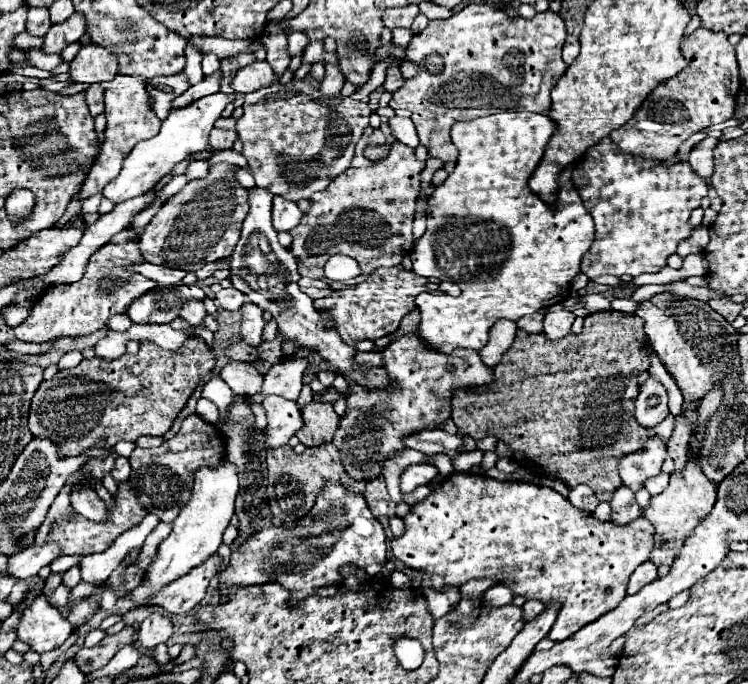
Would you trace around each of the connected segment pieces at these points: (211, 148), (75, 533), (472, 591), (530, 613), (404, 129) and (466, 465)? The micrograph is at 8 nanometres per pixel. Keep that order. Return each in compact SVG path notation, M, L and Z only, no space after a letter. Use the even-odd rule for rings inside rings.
M214 128L210 138L208 138L208 150L200 152L200 154L194 154L196 160L208 160L214 152L222 152L222 150L230 150L232 144L236 142L238 134L232 132L232 130L218 130Z
M120 482L116 494L112 494L112 498L116 500L114 508L108 508L106 520L104 522L90 522L88 518L74 514L74 520L68 518L60 518L52 524L48 540L56 542L60 546L60 556L68 556L68 554L78 554L78 556L88 556L88 554L96 554L96 552L104 552L106 548L110 548L114 544L114 540L130 530L132 526L138 526L142 522L142 518L148 514L148 510L138 502L138 496L134 492L134 488L128 482Z
M478 578L478 580L470 580L466 584L462 584L460 592L462 596L474 596L474 598L480 598L490 586L494 586L496 582L492 578Z
M526 600L522 610L524 610L524 620L532 622L532 618L536 618L544 610L544 604L540 600Z
M395 115L394 118L390 118L390 130L392 130L392 136L402 142L402 144L408 144L412 148L416 148L420 142L418 142L418 134L414 130L414 122L411 118L400 117Z
M477 449L472 452L460 453L454 458L455 472L469 472L473 466L479 465L482 462L484 452Z

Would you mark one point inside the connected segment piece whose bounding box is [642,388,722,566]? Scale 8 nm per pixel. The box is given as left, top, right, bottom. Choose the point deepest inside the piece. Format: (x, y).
(689, 498)

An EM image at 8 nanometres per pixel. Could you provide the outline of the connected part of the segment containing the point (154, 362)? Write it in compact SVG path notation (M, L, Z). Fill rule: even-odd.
M188 338L186 344L198 344L192 352L166 352L164 348L142 342L138 354L124 354L118 360L84 360L76 370L60 370L52 380L44 380L32 398L32 406L46 412L32 412L30 406L30 432L34 438L52 440L60 454L78 456L90 448L112 448L120 440L136 442L140 436L162 436L170 430L180 410L186 406L200 380L212 372L216 358L200 338Z

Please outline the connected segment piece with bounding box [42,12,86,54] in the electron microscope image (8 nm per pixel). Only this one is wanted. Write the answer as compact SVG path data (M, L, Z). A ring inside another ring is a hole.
M74 12L74 16L68 18L68 22L62 22L60 26L52 26L48 30L48 34L44 36L42 50L46 54L62 54L62 50L72 42L78 42L84 32L84 16Z

